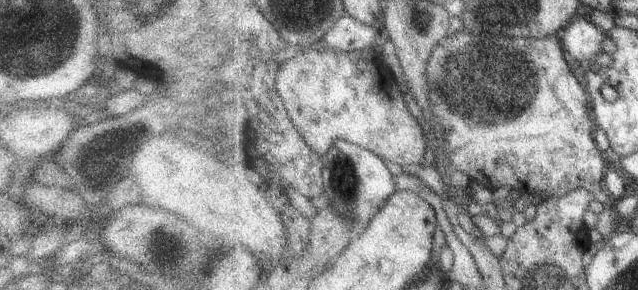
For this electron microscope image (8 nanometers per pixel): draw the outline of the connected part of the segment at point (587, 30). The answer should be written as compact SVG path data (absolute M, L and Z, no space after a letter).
M577 17L568 27L558 32L566 51L577 60L590 62L603 52L608 33L590 21L589 17Z

